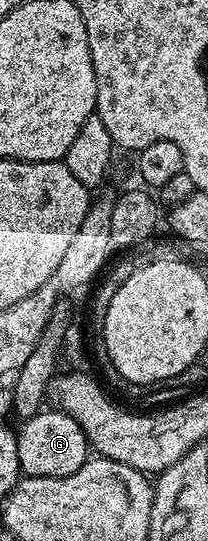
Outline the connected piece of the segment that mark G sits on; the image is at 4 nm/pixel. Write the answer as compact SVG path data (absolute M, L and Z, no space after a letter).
M42 409L24 420L17 431L17 457L21 475L28 477L67 477L91 458L89 438L81 426L65 411Z

